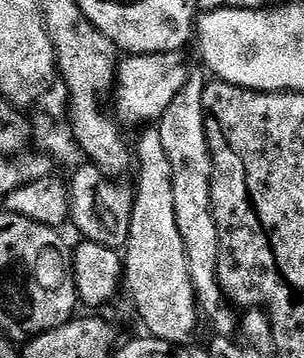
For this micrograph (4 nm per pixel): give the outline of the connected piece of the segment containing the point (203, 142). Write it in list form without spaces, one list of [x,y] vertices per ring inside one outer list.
[[[195,72],[188,73],[185,88],[173,96],[173,104],[165,108],[162,118],[158,119],[157,128],[161,132],[161,144],[169,156],[169,168],[173,168],[173,197],[174,211],[176,213],[177,231],[184,241],[185,256],[188,257],[189,276],[192,277],[198,309],[204,315],[211,314],[219,305],[224,305],[223,289],[219,286],[219,233],[217,224],[213,220],[211,207],[211,177],[215,169],[211,159],[209,140],[205,132],[205,108],[203,107],[203,93],[207,87],[208,79],[202,78]]]

